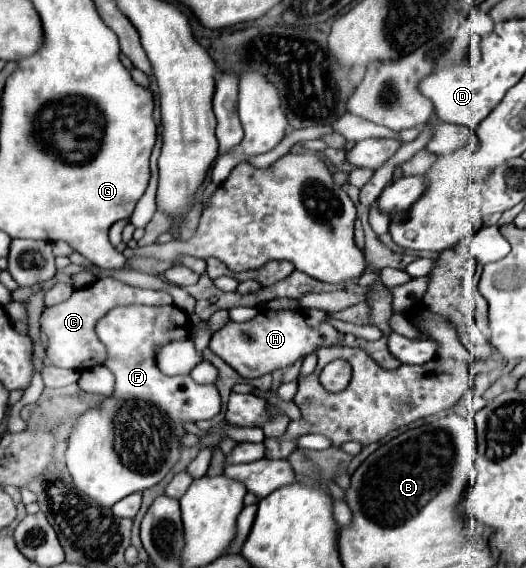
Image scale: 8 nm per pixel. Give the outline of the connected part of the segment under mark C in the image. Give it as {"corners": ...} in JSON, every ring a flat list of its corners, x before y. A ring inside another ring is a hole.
{"corners":[[97,279,89,287,75,289,67,301,63,301,55,307,45,307,39,323,41,323,41,331,49,339,51,361,57,367,83,371,89,367,103,365,107,361,107,351,95,335,95,323,109,309,119,307,119,305,171,305,171,303,173,303,173,297,167,291,139,289,139,287,131,287,131,285,125,285,115,279],[91,361,93,361,93,365,91,365]]}

